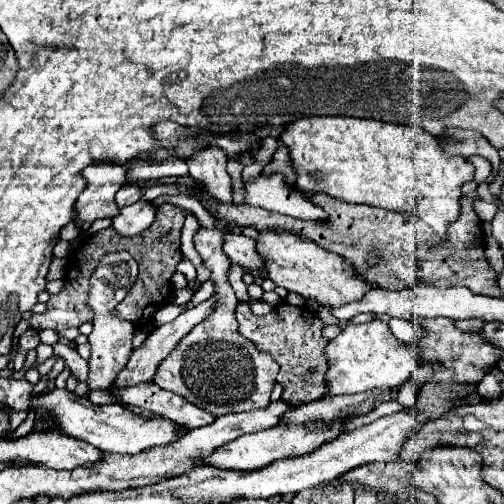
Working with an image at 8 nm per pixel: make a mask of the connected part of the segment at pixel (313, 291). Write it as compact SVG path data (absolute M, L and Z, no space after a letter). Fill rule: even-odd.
M260 230L256 238L256 252L264 260L268 278L294 294L304 294L304 298L314 298L326 306L342 306L354 300L360 300L370 284L362 278L356 278L356 272L348 260L328 252L314 244L308 238L298 236L290 230Z

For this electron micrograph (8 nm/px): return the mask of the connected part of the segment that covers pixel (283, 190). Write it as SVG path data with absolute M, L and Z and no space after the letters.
M258 174L256 178L242 180L244 182L244 202L250 206L258 206L270 212L278 212L284 216L292 216L298 220L314 220L326 222L326 214L320 206L314 206L300 190L288 186L282 174Z

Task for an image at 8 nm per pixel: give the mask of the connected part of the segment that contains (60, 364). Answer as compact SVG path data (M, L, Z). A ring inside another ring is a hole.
M59 358L53 365L50 372L48 372L48 386L46 386L46 392L52 391L56 388L55 378L63 371L65 367L65 362L62 358Z

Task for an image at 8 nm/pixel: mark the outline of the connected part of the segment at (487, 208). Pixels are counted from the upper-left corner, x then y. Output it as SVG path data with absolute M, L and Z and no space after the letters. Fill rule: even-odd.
M478 200L476 202L476 212L478 212L478 216L480 216L482 222L492 222L492 218L494 218L494 204Z

